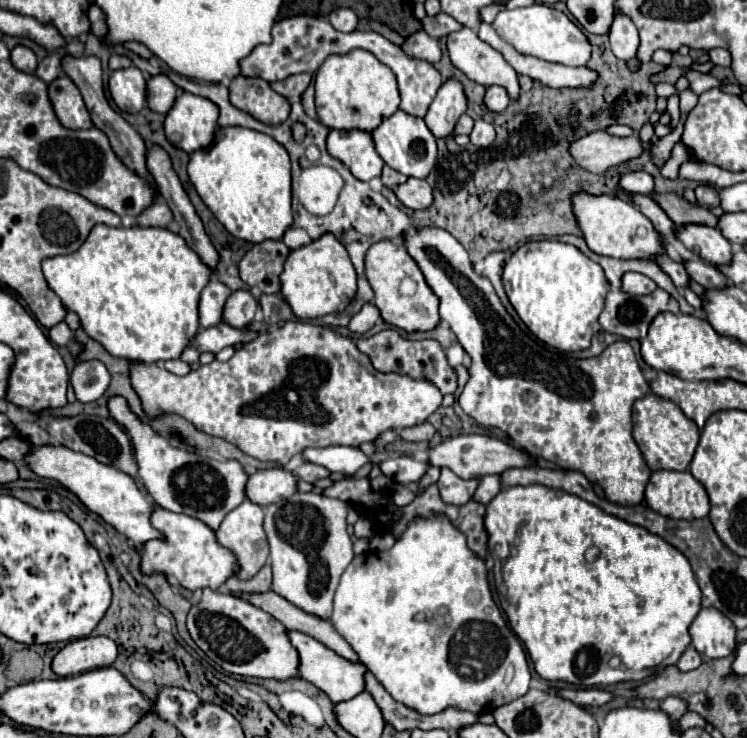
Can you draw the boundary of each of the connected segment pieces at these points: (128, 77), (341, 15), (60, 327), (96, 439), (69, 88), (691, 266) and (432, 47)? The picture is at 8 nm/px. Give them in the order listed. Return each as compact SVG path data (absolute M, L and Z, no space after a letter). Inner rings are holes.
M139 68L115 70L109 78L109 94L123 112L137 114L145 106L145 78Z
M337 8L331 12L331 26L339 32L353 32L357 28L357 16L351 8Z
M59 322L57 326L53 326L53 338L51 338L53 344L57 346L67 346L71 342L71 330L65 322Z
M79 414L79 416L73 416L73 418L39 416L39 420L45 420L47 422L47 432L53 438L55 444L69 446L71 450L83 452L83 454L95 458L97 462L103 462L107 466L113 466L119 472L125 472L127 476L131 476L135 480L135 484L139 486L139 490L145 490L145 484L139 478L137 460L135 460L133 450L131 450L131 440L129 440L127 432L115 420L101 418L101 416L89 416L89 414Z
M59 76L49 84L49 100L57 114L57 120L69 130L87 130L91 128L89 112L83 104L79 88L69 76Z
M689 260L685 262L685 268L689 272L689 276L699 282L703 288L707 290L715 290L715 288L725 288L725 276L711 264L707 264L705 260Z
M423 30L407 36L401 48L403 48L403 52L405 52L409 58L415 58L415 60L425 60L425 62L435 64L435 62L441 58L439 40L437 40L437 38L431 38L431 36L429 36L427 32L423 32Z

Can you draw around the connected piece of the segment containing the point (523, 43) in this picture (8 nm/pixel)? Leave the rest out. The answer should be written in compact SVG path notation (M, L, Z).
M545 4L503 10L497 14L493 28L517 52L527 56L535 56L565 66L587 66L587 62L591 60L591 42L587 40L585 32L575 22L571 22L563 12Z

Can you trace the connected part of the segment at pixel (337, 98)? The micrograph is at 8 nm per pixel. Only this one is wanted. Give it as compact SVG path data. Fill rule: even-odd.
M353 50L347 56L329 56L315 76L315 102L317 102L317 116L327 128L335 130L367 130L373 132L383 118L391 116L399 108L399 90L395 74L381 64L371 52L367 50Z

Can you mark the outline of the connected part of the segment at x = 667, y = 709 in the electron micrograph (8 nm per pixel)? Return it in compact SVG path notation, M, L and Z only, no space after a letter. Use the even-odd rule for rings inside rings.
M665 698L659 708L661 712L665 712L669 718L675 718L675 720L687 712L687 704L683 704L683 700L679 698Z

